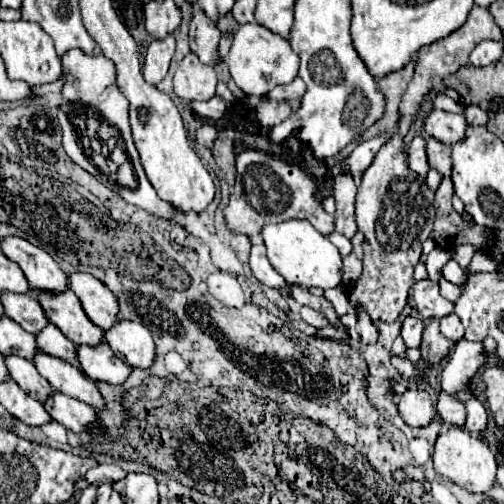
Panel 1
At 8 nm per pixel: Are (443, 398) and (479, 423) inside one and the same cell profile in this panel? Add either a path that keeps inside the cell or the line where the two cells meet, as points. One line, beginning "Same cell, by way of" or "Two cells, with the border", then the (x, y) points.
Two cells, with the border (465, 403), (467, 411), (465, 428)

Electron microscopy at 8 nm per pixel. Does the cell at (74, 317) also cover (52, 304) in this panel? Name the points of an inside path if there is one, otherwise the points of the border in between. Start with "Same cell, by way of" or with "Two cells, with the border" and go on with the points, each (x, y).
Same cell, by way of (65, 314)

